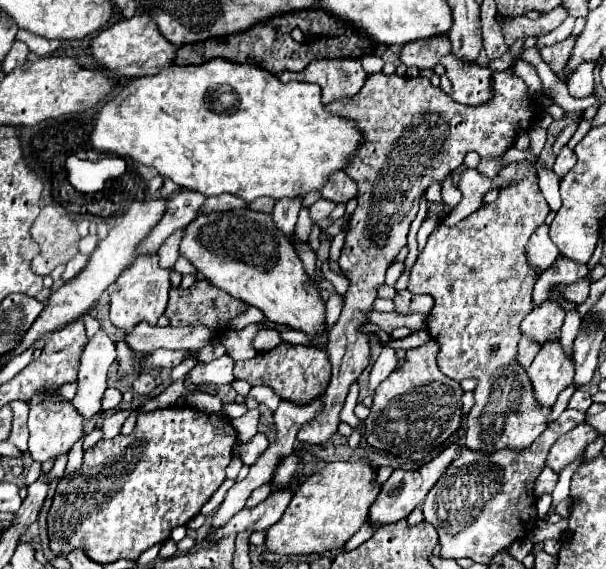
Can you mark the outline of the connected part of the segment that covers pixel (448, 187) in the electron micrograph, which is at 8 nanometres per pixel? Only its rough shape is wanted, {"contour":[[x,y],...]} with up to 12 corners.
{"contour":[[452,175],[442,183],[446,213],[460,203],[462,193],[454,187]]}

